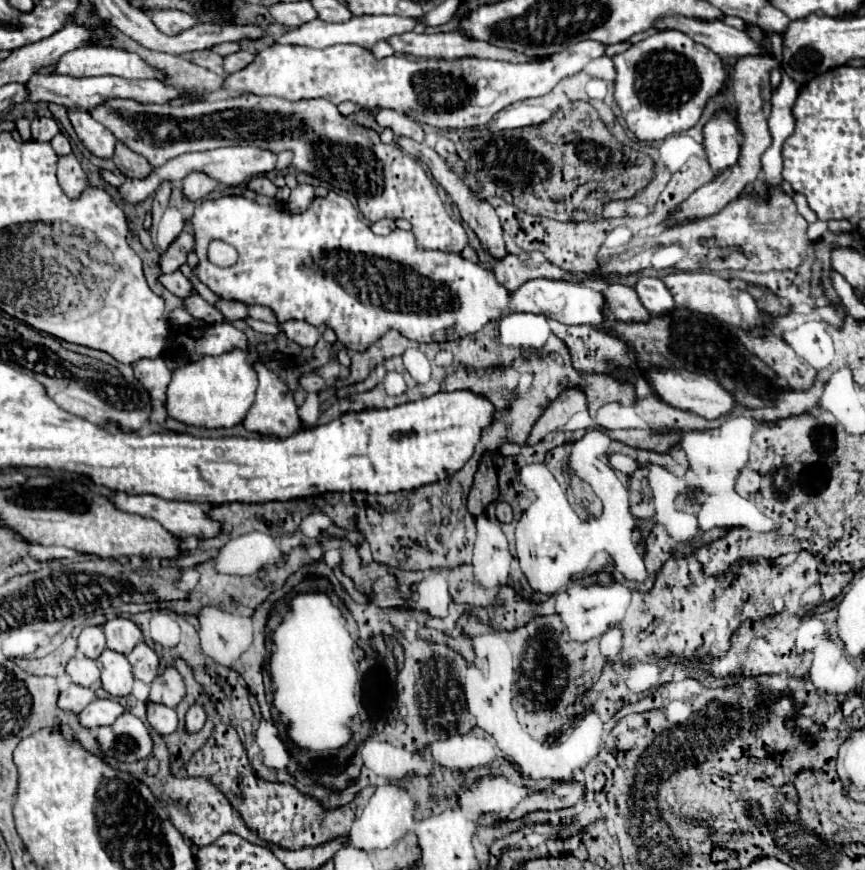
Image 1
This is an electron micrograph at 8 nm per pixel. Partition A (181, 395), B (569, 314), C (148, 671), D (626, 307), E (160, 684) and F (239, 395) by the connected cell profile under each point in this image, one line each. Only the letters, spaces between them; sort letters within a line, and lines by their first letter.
A F
B
C
D
E

